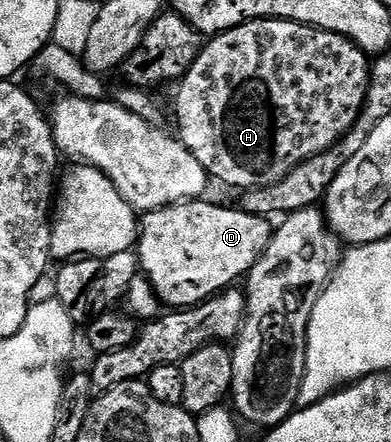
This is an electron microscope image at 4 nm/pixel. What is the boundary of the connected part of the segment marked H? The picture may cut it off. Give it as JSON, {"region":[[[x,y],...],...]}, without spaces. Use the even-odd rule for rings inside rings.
{"region":[[[250,19],[247,23],[223,31],[220,35],[208,38],[202,44],[202,50],[193,61],[191,68],[178,80],[179,92],[175,95],[175,123],[179,126],[177,138],[201,161],[212,180],[220,179],[227,187],[250,189],[268,187],[280,183],[297,165],[312,159],[317,153],[327,151],[343,138],[345,133],[357,121],[367,96],[367,85],[371,82],[371,63],[367,52],[362,51],[351,39],[326,31],[320,27],[310,27],[304,23],[295,23],[292,19]]]}

